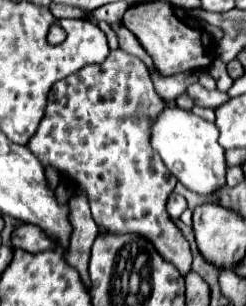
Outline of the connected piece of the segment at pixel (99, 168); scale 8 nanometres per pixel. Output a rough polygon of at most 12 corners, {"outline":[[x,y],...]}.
{"outline":[[117,49],[55,83],[29,149],[191,271],[149,147],[163,99]]}

